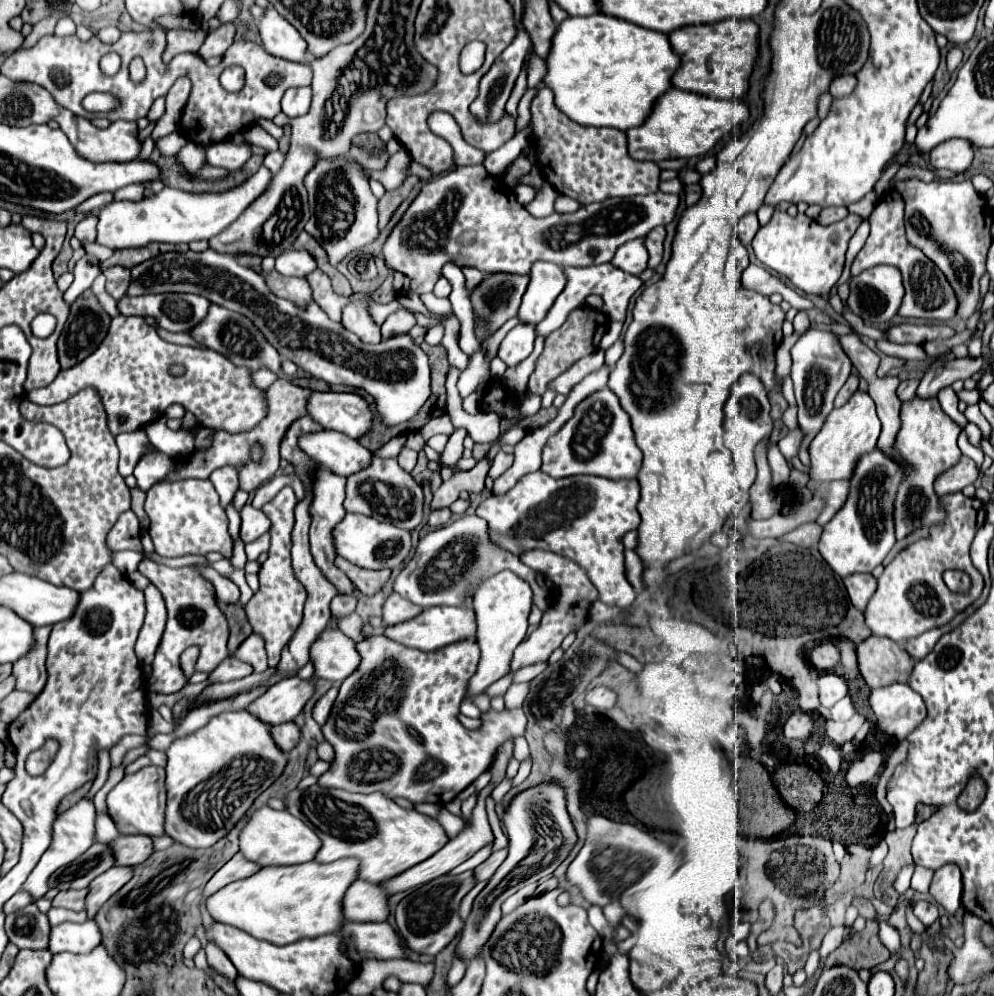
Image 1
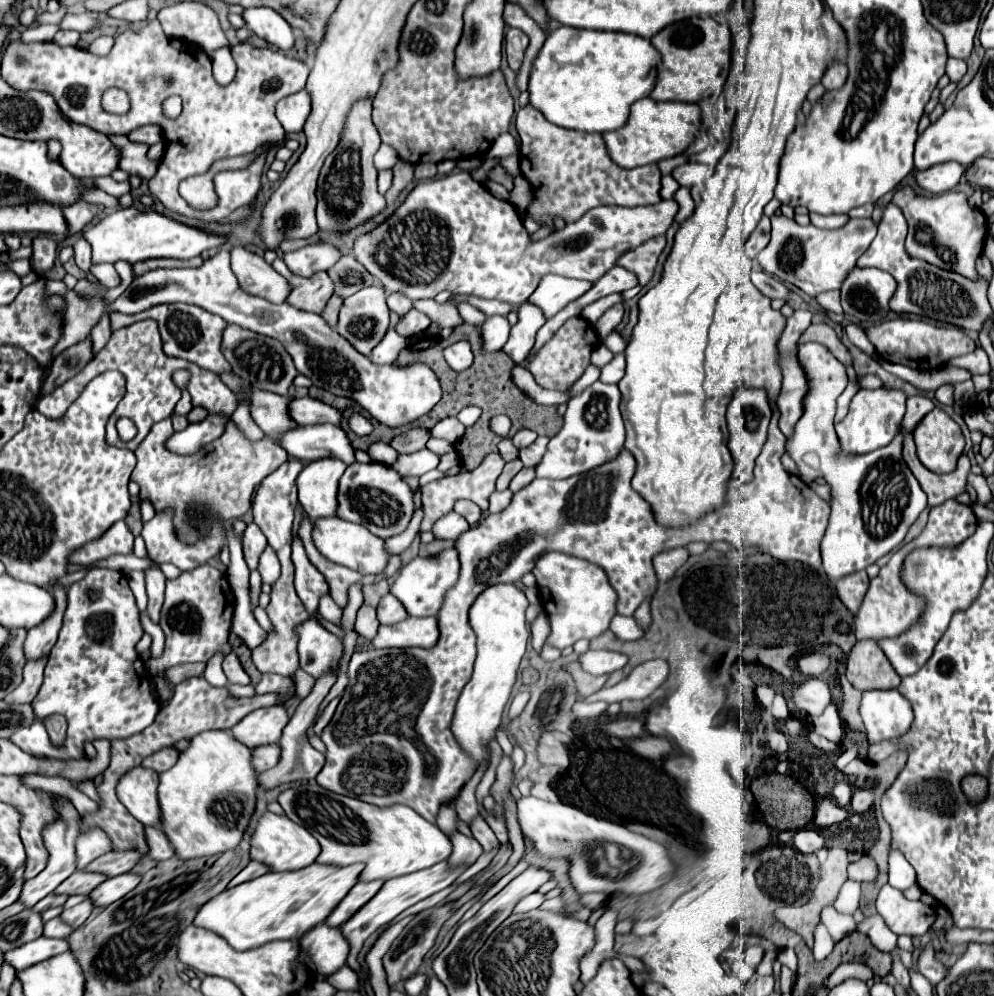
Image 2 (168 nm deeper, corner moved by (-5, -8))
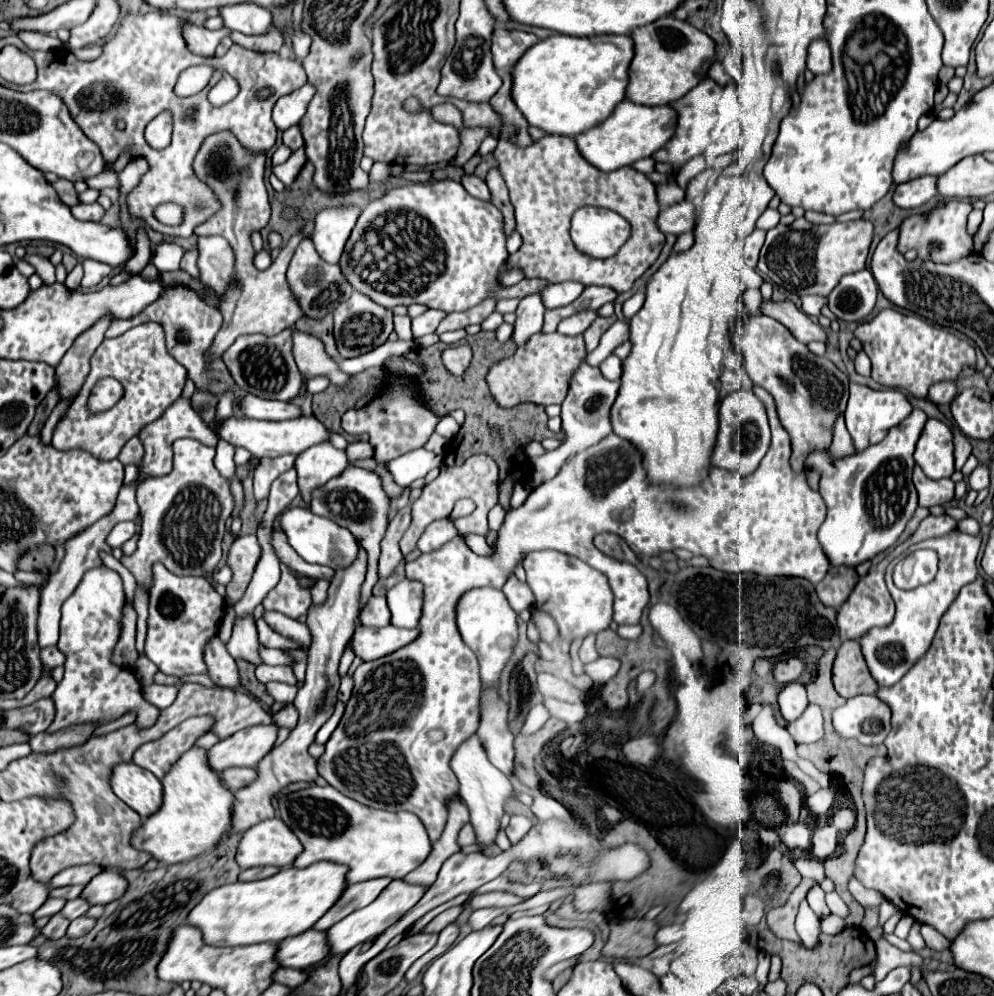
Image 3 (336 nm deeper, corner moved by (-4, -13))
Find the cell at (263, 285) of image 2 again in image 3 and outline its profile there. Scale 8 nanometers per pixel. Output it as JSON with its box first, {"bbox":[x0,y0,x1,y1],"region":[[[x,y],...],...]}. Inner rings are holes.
{"bbox":[199,236,235,294],"region":[[[221,236],[199,238],[199,270],[203,284],[225,294],[231,282],[235,282],[235,254],[231,244]]]}

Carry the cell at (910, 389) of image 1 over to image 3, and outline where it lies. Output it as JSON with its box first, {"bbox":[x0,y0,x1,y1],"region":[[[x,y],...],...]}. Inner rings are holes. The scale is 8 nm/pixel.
{"bbox":[845,384,913,452],"region":[[[851,384],[851,396],[849,396],[849,404],[845,410],[845,422],[853,438],[855,450],[863,452],[873,444],[879,444],[887,436],[889,428],[897,426],[903,418],[907,418],[911,410],[913,406],[905,398],[905,394],[899,390],[893,390],[893,388],[891,390],[871,390],[869,386]]]}

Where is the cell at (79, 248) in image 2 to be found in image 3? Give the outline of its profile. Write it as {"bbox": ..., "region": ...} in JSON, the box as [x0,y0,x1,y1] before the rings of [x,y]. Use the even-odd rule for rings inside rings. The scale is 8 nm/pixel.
{"bbox":[65,262,83,290],"region":[[[79,262],[79,264],[69,272],[69,276],[67,276],[67,280],[65,280],[65,286],[67,286],[69,290],[79,290],[81,278],[83,278],[83,266],[81,266],[81,262]]]}

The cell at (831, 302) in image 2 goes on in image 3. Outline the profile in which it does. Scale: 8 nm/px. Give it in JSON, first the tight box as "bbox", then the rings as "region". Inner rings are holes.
{"bbox":[803,296,827,316],"region":[[[803,296],[803,312],[809,316],[819,316],[821,308],[827,304],[825,296]]]}

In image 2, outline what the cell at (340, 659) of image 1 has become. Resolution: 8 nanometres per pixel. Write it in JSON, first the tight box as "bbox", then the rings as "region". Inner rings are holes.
{"bbox":[296,619,342,679],"region":[[[306,619],[296,627],[300,669],[318,679],[322,673],[338,671],[342,657],[342,639],[326,631],[318,621]]]}

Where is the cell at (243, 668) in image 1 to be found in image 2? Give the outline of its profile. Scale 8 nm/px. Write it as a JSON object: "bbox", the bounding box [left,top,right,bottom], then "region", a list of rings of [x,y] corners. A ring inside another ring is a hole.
{"bbox":[222,653,250,685],"region":[[[228,653],[228,655],[224,657],[222,669],[224,669],[224,673],[226,673],[226,677],[228,677],[228,681],[230,681],[230,683],[250,685],[250,677],[248,677],[248,675],[246,675],[246,671],[242,669],[242,665],[240,665],[240,661],[238,661],[236,653]]]}

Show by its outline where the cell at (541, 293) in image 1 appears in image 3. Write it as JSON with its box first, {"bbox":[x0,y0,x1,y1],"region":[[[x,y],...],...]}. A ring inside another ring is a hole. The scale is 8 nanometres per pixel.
{"bbox":[541,282,585,310],"region":[[[559,282],[559,284],[551,284],[551,288],[545,288],[541,292],[541,298],[545,308],[553,310],[553,308],[563,308],[575,302],[583,290],[585,286],[581,282]]]}

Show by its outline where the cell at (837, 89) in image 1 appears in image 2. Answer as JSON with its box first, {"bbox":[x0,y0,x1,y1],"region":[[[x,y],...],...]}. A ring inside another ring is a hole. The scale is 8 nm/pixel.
{"bbox":[822,63,848,89],"region":[[[832,63],[832,67],[828,67],[828,71],[824,73],[824,79],[822,79],[822,85],[826,89],[838,89],[846,83],[846,77],[848,77],[848,69],[844,63]]]}

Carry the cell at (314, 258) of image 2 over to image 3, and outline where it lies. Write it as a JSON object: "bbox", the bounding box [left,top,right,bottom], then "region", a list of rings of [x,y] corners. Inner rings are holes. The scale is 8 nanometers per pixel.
{"bbox":[311,208,359,264],"region":[[[325,208],[315,218],[311,240],[319,256],[329,264],[339,264],[345,242],[359,218],[359,208]]]}

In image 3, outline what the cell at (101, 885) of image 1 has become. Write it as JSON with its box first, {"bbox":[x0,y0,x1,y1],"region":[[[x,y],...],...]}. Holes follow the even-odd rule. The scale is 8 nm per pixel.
{"bbox":[83,870,127,904],"region":[[[105,870],[99,876],[95,876],[91,880],[91,884],[85,886],[83,896],[89,904],[109,904],[119,900],[123,894],[127,892],[127,880],[123,880],[123,876],[115,870]]]}

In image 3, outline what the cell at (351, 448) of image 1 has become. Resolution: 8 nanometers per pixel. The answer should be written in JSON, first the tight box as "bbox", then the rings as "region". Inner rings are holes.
{"bbox":[213,416,329,458],"region":[[[233,416],[231,420],[225,420],[223,426],[215,428],[213,432],[231,442],[233,446],[243,446],[247,448],[255,458],[275,458],[275,456],[285,456],[285,454],[295,454],[299,456],[313,444],[329,442],[329,432],[327,428],[315,418],[315,416],[301,416],[295,420],[283,420],[283,422],[265,422],[265,420],[251,420],[251,418],[237,418]]]}

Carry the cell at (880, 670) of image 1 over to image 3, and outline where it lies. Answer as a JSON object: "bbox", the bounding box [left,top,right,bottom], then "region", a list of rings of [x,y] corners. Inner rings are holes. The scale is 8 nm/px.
{"bbox":[833,642,879,698],"region":[[[843,642],[837,650],[833,664],[833,684],[843,698],[853,698],[857,694],[877,694],[879,684],[867,668],[859,642]]]}

